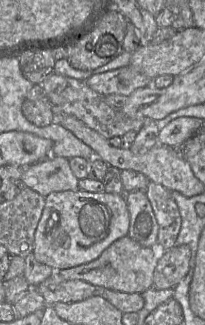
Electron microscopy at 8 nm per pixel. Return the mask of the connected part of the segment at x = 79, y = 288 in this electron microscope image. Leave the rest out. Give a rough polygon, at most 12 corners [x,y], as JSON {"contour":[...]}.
{"contour":[[58,272],[36,287],[46,306],[101,295],[97,286]]}

